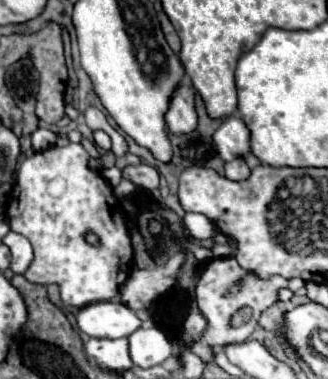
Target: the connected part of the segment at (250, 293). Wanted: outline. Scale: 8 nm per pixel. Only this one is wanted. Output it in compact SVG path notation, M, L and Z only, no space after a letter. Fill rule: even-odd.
M214 258L206 266L202 266L202 274L196 286L196 300L198 300L200 312L204 314L208 322L208 328L204 332L204 342L210 346L222 346L228 342L244 342L254 332L262 310L266 310L278 300L276 292L284 288L286 284L288 280L282 276L272 276L266 280L262 280L260 276L254 276L252 272L242 270L234 258ZM244 306L252 308L252 318L242 326L232 326L230 320L234 312Z

